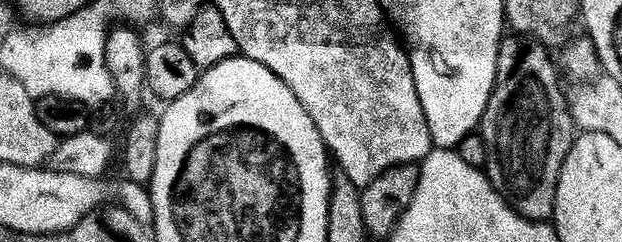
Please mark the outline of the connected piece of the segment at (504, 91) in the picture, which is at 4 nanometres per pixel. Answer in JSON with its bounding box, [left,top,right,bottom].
[480,35,576,222]

